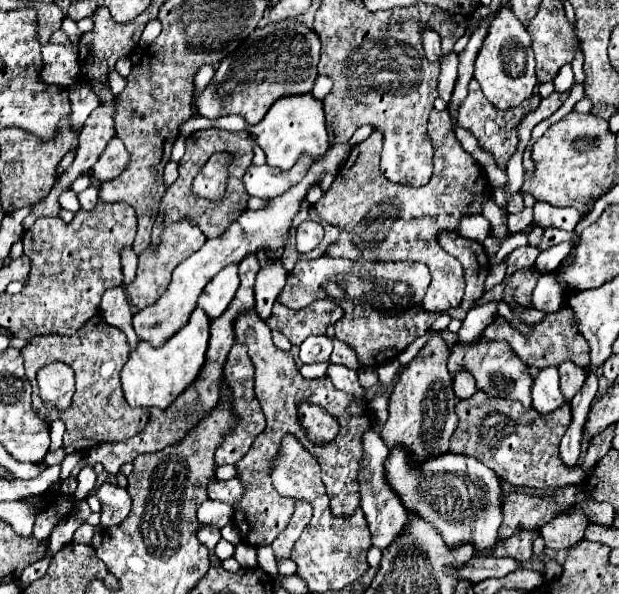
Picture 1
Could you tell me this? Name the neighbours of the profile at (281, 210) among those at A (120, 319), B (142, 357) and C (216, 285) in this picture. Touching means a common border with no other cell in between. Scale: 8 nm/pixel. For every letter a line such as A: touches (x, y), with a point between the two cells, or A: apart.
A: touches (133, 326)
B: touches (170, 335)
C: touches (211, 279)

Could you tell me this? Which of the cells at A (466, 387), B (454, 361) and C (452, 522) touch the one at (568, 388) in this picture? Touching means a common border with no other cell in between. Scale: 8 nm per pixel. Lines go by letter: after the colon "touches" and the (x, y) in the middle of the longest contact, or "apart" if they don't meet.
A: apart
B: apart
C: apart

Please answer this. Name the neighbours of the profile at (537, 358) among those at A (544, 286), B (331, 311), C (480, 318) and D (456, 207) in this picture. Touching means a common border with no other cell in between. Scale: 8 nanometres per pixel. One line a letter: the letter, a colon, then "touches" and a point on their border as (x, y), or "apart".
A: touches (558, 311)
B: apart
C: touches (490, 323)
D: apart

